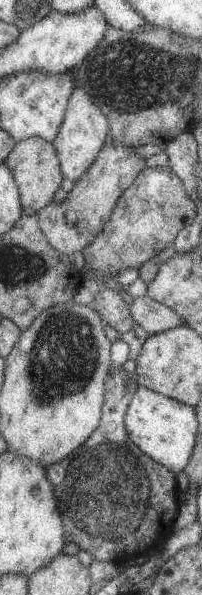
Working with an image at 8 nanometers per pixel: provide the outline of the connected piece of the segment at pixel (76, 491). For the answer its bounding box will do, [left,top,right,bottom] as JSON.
[44,366,179,565]

